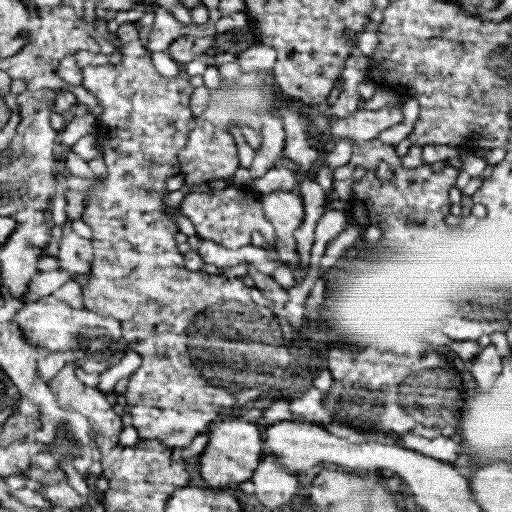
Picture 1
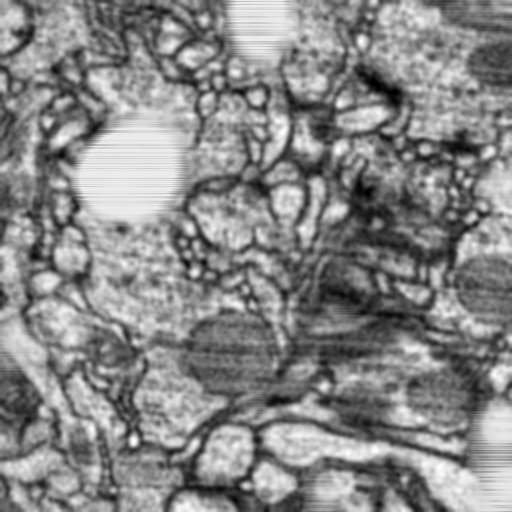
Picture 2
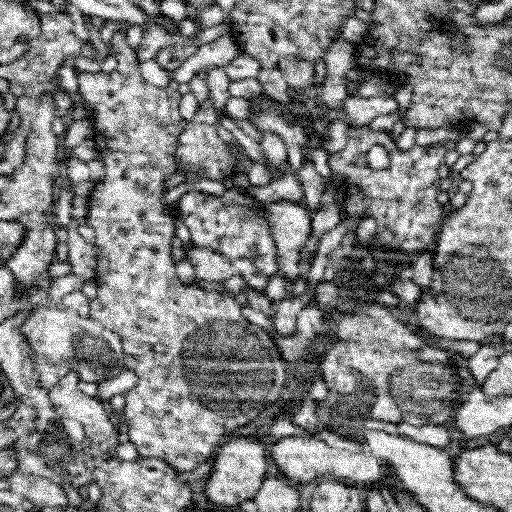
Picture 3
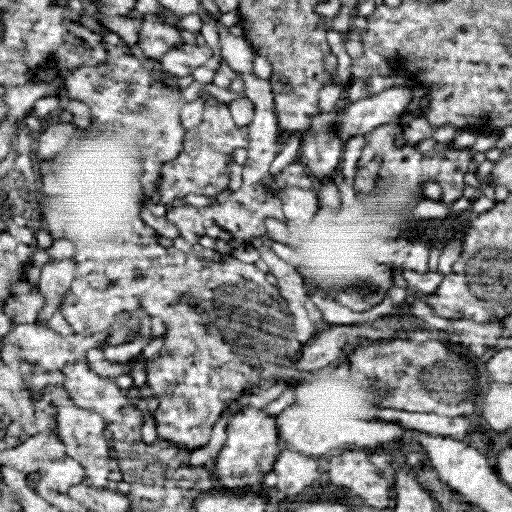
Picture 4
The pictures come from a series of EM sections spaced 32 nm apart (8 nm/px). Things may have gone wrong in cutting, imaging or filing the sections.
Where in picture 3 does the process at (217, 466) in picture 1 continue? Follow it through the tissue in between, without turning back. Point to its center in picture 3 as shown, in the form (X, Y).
(239, 472)

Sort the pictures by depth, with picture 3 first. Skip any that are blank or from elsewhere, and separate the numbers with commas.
3, 1, 2, 4

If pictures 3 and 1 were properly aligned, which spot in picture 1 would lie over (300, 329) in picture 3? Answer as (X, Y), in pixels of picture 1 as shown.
(306, 315)

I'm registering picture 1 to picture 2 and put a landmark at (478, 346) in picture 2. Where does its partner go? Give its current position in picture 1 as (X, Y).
(462, 345)

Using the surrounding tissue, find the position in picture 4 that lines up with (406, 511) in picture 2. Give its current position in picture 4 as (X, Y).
(414, 491)

